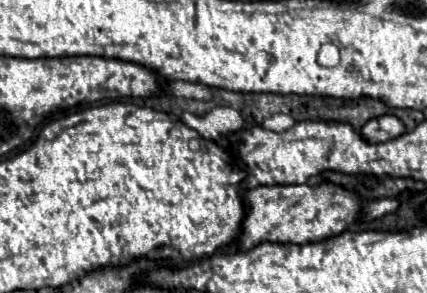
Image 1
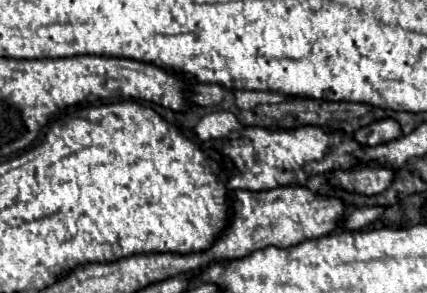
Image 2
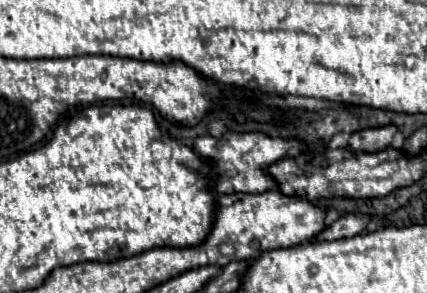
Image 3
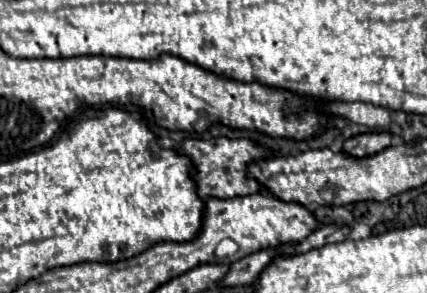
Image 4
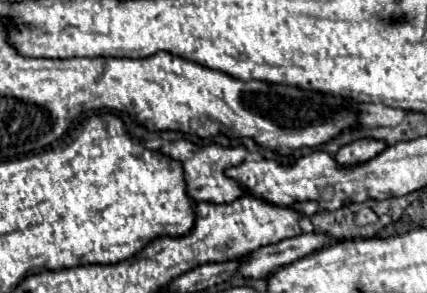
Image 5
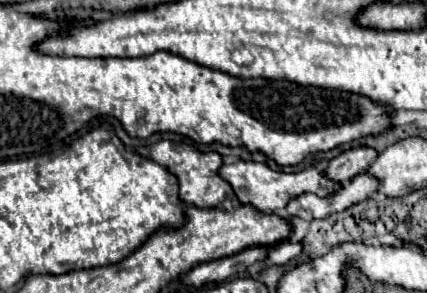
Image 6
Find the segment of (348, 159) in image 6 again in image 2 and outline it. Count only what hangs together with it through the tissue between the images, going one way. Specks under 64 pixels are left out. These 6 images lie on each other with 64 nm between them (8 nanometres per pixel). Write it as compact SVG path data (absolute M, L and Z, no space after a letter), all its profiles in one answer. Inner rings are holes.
M384 118L384 120L376 120L376 122L360 128L354 134L354 140L360 142L362 146L378 146L378 144L396 140L400 134L402 134L400 124L394 118Z

